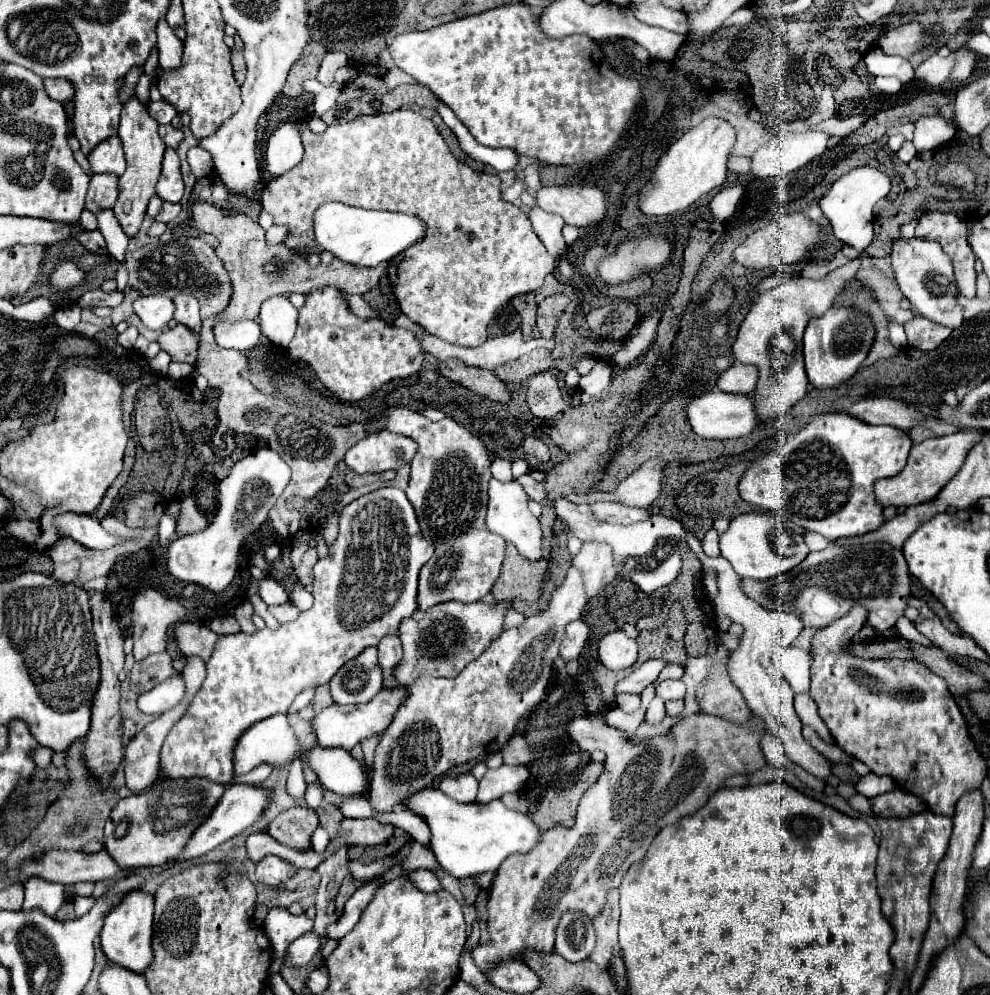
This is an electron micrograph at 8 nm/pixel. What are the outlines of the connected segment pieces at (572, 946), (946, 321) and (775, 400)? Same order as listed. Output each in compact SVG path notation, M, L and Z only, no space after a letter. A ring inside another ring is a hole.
M583 912L563 914L555 934L555 952L569 962L587 960L595 948L595 930L591 918Z
M897 240L891 250L891 266L895 270L897 284L913 308L927 320L943 324L947 328L959 328L963 324L963 308L957 300L957 284L953 266L941 246L931 240Z
M859 256L849 264L829 272L823 280L797 278L783 282L777 288L771 288L759 296L751 306L745 320L739 326L737 340L733 344L735 362L755 364L759 368L759 382L755 396L759 398L759 420L769 420L785 416L791 406L801 400L807 392L807 374L803 368L803 334L811 318L821 318L837 300L837 294L851 280L861 266Z

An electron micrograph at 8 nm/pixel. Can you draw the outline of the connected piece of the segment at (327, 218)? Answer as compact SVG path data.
M325 202L315 210L313 216L313 228L315 228L315 246L319 250L313 250L311 246L295 250L301 258L309 258L315 252L331 252L337 260L353 266L367 266L375 268L399 252L403 252L407 246L417 242L425 234L425 224L409 214L399 212L377 212L377 210L363 210L345 206L341 202Z

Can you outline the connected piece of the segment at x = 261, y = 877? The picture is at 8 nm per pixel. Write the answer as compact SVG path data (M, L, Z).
M265 856L257 862L257 880L265 886L281 886L281 882L293 876L295 870L295 866L281 860L279 856Z

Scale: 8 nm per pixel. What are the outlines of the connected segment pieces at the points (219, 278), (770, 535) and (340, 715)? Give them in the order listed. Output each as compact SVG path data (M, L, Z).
M183 126L183 134L185 134L185 138L177 148L177 154L181 160L181 174L183 174L183 182L185 182L185 196L181 200L183 212L179 214L179 218L175 218L173 222L167 224L167 230L159 236L157 242L151 242L139 250L125 254L127 272L129 272L127 286L133 290L139 290L141 296L161 294L167 298L175 298L181 292L193 294L193 290L197 288L197 300L201 304L201 320L207 320L207 318L217 318L231 302L231 280L229 280L229 274L227 274L223 262L215 256L215 252L209 244L205 244L201 238L179 234L179 226L187 218L187 200L189 200L191 188L195 184L195 176L191 174L185 154L191 146L197 144L197 138L193 138L193 134L187 126Z
M741 514L733 518L729 532L719 542L721 542L721 556L731 562L733 570L743 578L755 578L755 580L775 578L779 572L795 568L809 554L803 536L793 528L779 526L773 514Z
M393 688L393 690L381 690L371 702L367 704L359 704L359 706L341 706L341 704L333 704L329 708L325 708L315 720L313 720L313 732L317 736L317 742L321 746L339 746L345 750L351 750L355 744L359 744L365 738L371 736L379 736L387 730L387 726L391 724L391 720L395 718L399 706L407 700L407 690L403 688Z

